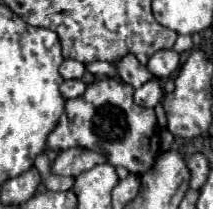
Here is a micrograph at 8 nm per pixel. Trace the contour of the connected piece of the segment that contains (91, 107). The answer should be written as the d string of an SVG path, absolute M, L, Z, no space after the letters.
M107 77L87 85L87 91L81 97L67 101L57 129L47 139L47 147L53 151L85 147L103 153L111 165L123 165L129 173L141 175L153 165L153 157L159 155L157 117L153 109L139 107L133 101L131 85L121 85Z

